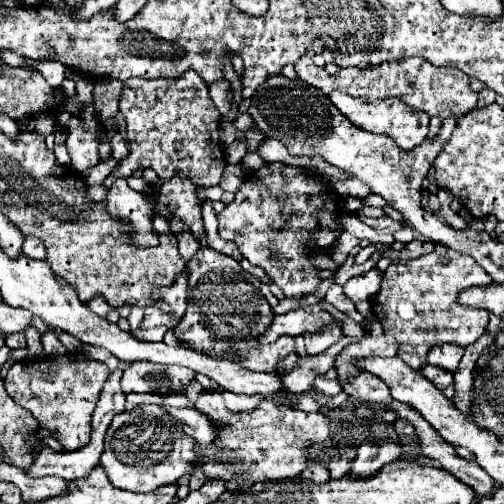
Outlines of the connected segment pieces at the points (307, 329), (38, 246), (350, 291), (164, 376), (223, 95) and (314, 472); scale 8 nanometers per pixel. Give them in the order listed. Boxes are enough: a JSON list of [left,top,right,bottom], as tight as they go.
[[258,303,342,343],[22,235,46,259],[344,269,384,303],[124,361,196,393],[210,79,230,115],[302,463,330,485]]

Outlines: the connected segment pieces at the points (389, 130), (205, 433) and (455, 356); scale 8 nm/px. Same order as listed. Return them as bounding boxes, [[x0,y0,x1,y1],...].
[[330,91,430,151],[164,407,218,445],[426,343,464,371]]

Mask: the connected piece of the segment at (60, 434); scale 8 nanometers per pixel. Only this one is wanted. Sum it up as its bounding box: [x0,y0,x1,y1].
[4,353,110,451]

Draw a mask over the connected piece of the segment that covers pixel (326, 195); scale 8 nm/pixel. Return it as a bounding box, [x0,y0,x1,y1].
[218,163,344,299]

